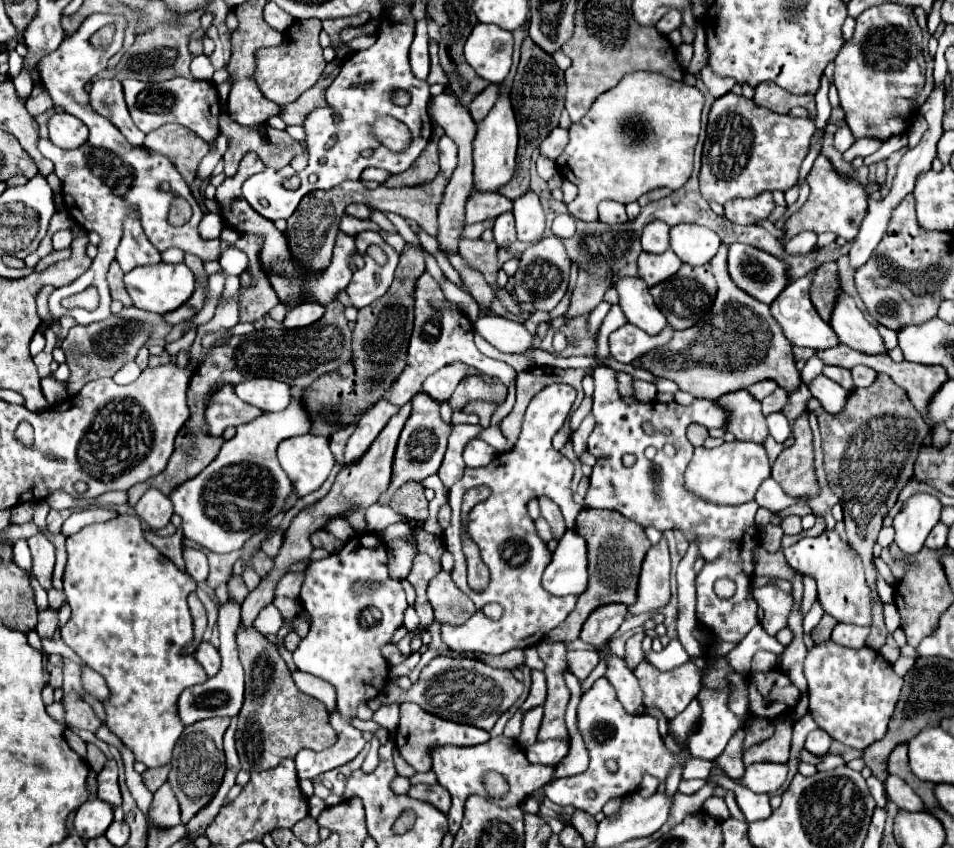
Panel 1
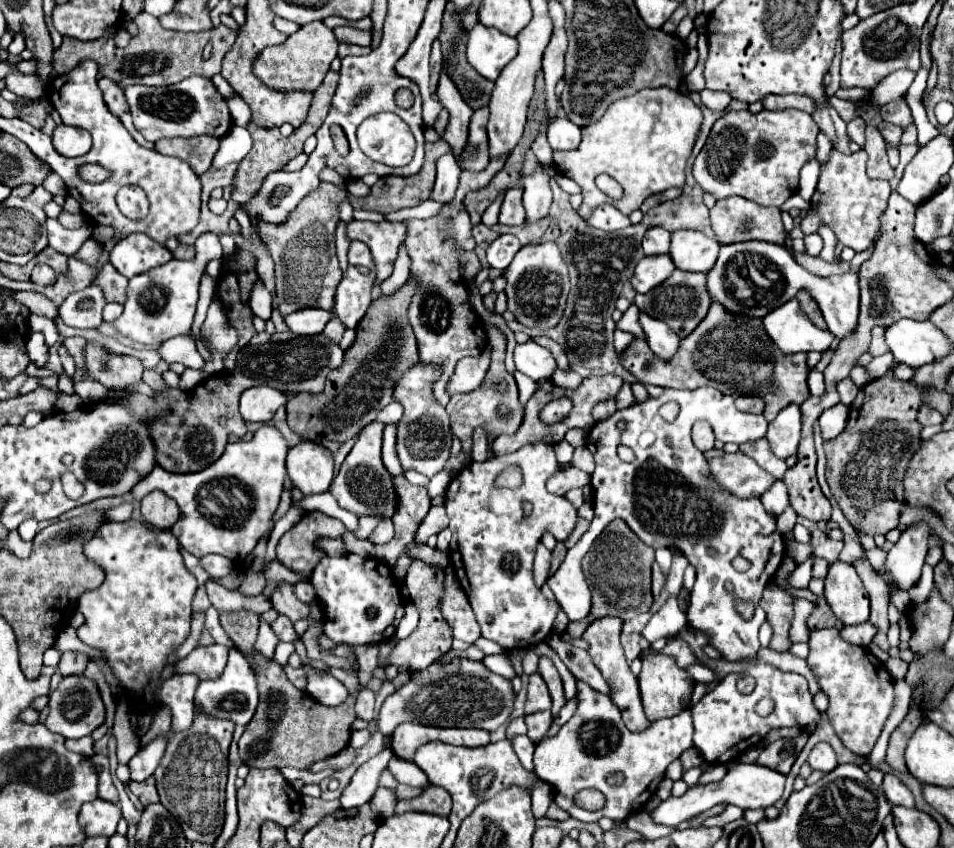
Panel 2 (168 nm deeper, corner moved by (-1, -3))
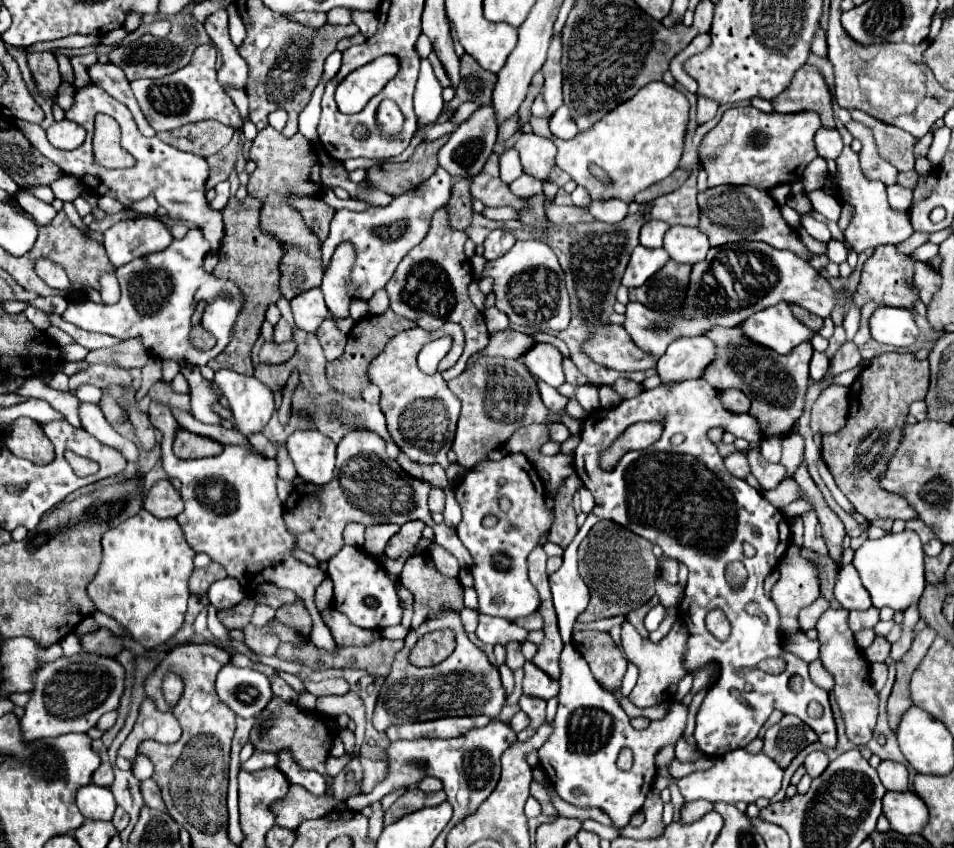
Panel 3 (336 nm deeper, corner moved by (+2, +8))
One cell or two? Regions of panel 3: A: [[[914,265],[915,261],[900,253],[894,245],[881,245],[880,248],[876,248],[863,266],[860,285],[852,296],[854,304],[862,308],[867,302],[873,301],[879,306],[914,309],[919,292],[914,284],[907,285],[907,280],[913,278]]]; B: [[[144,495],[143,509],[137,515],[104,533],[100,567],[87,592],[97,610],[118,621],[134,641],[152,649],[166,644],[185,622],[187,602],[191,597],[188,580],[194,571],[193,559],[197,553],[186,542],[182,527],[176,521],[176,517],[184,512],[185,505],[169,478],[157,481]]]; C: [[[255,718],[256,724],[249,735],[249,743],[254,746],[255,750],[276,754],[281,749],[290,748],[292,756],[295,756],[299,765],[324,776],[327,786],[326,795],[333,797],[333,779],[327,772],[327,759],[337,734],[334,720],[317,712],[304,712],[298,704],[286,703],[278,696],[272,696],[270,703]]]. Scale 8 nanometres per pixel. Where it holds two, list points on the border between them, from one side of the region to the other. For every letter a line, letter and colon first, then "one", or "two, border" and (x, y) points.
A: one
B: two, border (143, 508), (159, 518), (175, 518)
C: one

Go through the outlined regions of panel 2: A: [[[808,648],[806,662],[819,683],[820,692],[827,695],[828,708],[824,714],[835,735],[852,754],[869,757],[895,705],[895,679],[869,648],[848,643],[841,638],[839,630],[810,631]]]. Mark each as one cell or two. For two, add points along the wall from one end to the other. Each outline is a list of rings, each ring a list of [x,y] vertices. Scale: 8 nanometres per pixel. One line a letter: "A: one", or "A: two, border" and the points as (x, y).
A: one

